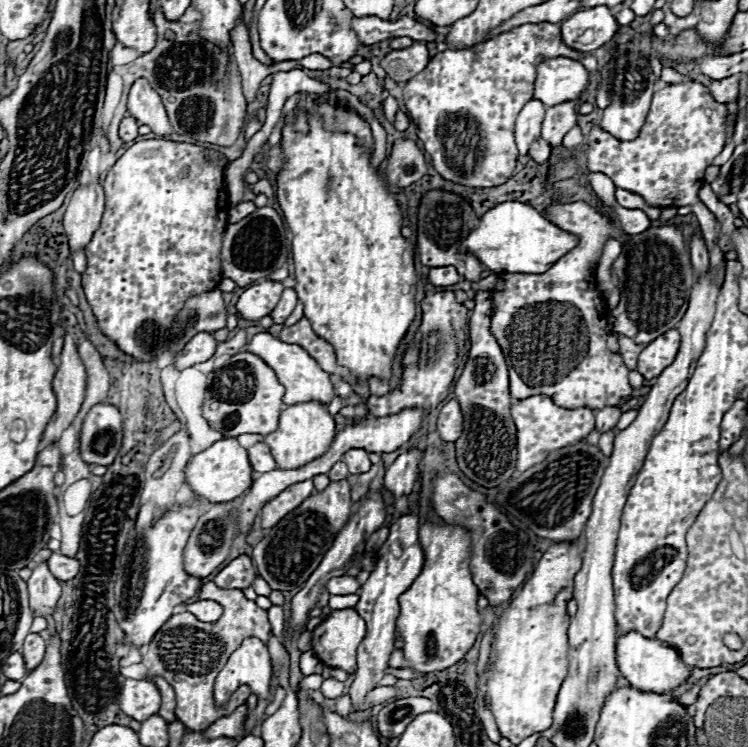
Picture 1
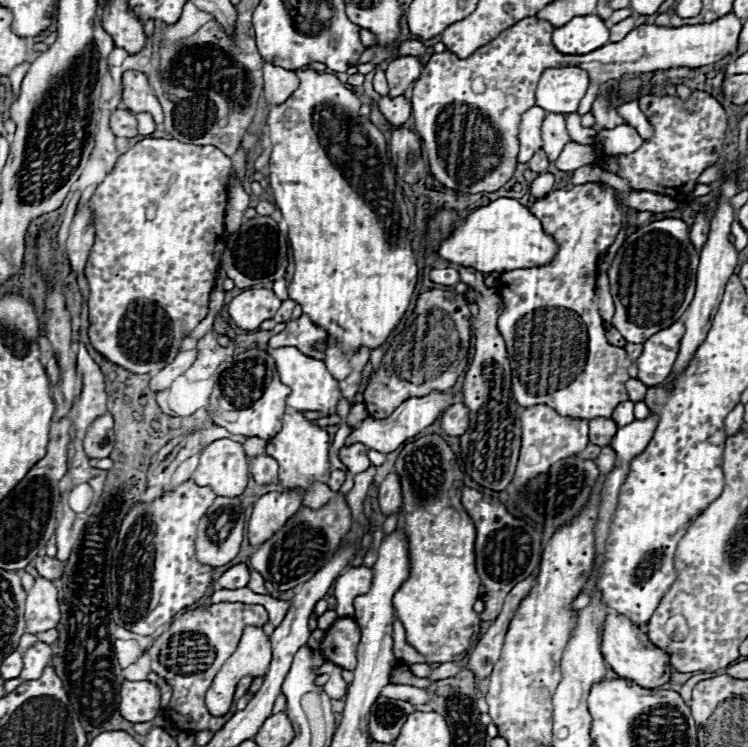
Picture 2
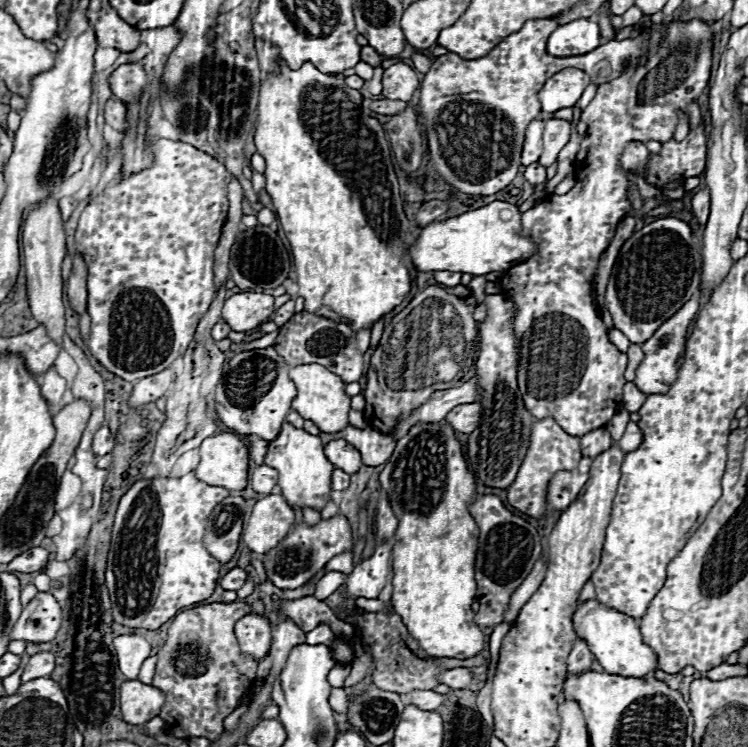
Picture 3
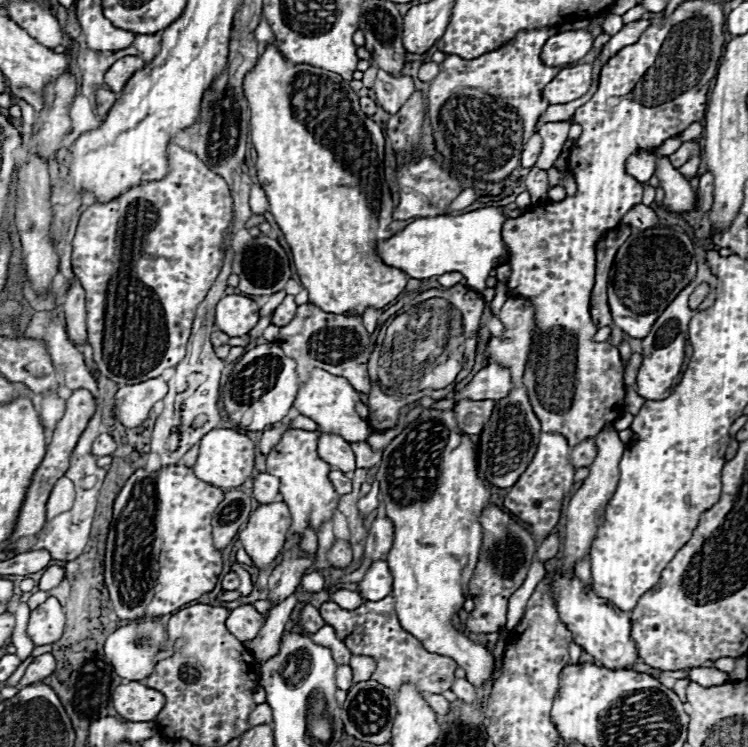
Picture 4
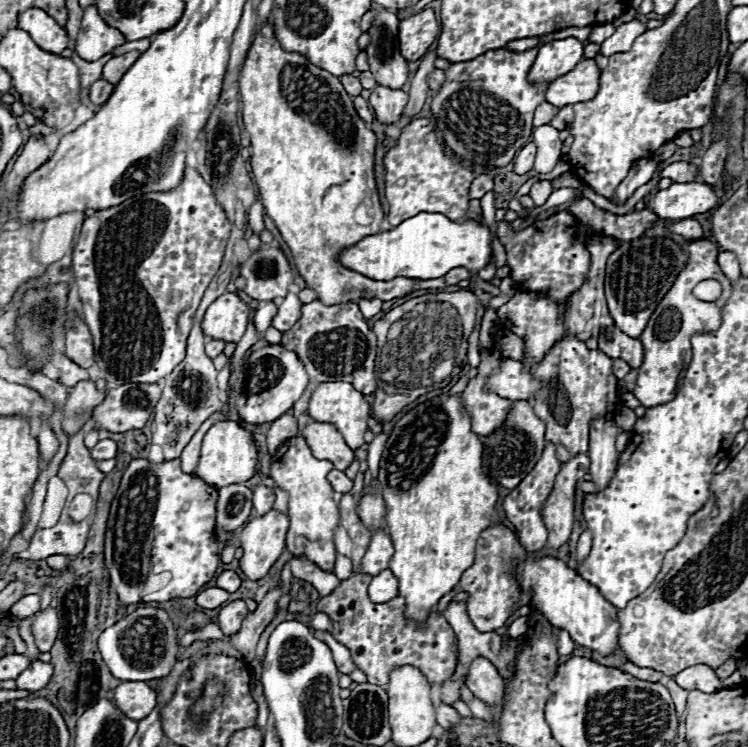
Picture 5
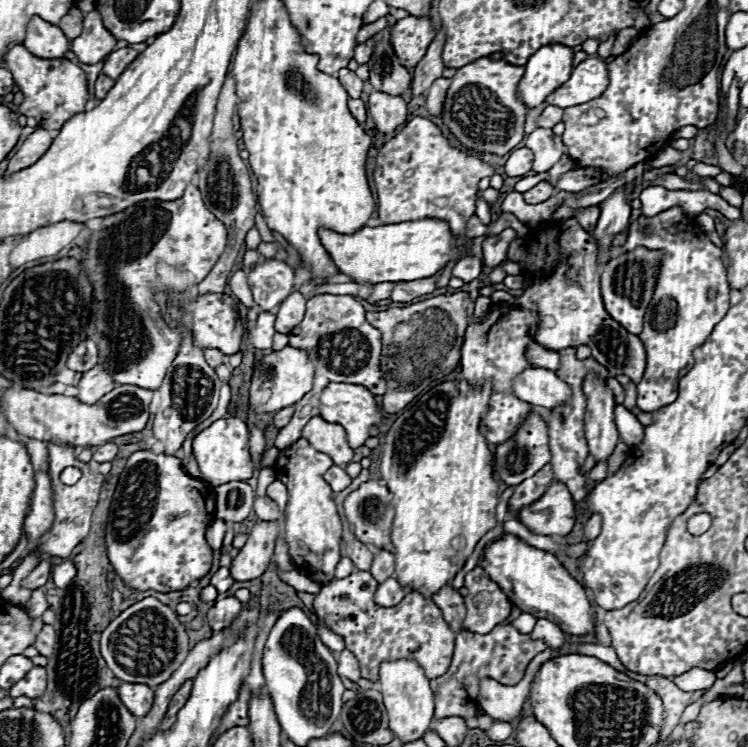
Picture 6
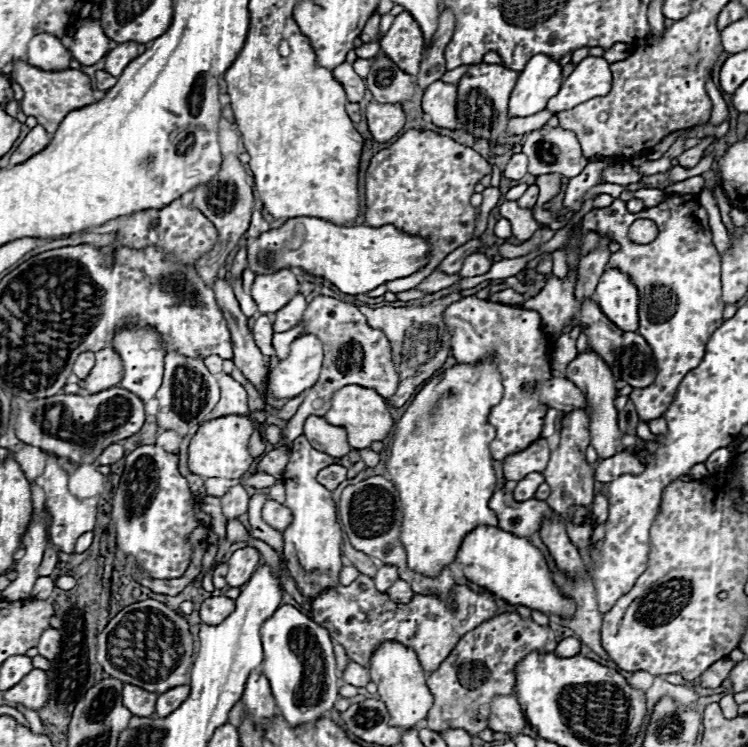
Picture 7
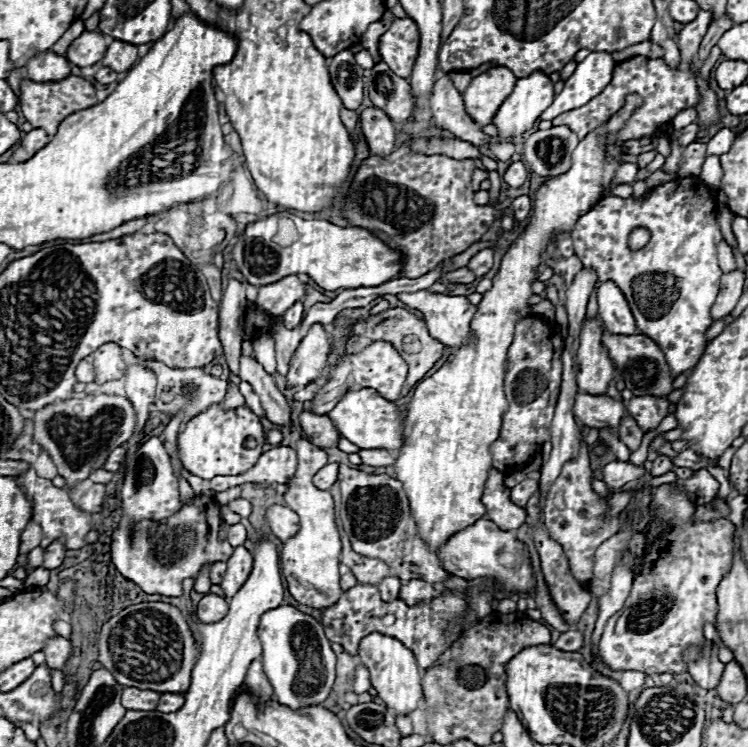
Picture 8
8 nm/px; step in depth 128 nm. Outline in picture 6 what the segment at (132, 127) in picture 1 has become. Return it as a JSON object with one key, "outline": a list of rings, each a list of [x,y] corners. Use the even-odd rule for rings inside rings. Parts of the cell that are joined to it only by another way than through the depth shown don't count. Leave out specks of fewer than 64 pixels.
{"outline":[[[100,74],[98,76],[98,80],[96,80],[96,98],[104,98],[106,94],[108,94],[108,90],[114,86],[114,80],[112,78],[108,78],[108,76],[104,76],[104,74]]]}

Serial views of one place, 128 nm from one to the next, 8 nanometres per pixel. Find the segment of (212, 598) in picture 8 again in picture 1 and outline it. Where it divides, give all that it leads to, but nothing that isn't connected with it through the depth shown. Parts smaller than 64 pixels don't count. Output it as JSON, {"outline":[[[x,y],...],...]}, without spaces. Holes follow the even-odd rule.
{"outline":[[[254,636],[246,638],[216,676],[214,702],[216,706],[222,706],[243,684],[248,684],[258,698],[270,698],[270,680],[272,664],[266,644]]]}

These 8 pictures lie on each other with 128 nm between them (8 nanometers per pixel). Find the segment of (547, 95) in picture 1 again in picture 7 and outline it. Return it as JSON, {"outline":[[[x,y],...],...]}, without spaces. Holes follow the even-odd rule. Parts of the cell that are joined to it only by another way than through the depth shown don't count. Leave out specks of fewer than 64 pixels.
{"outline":[[[588,56],[562,82],[560,92],[550,98],[546,110],[558,114],[592,98],[604,96],[610,92],[610,82],[612,82],[610,64],[602,56],[600,58]]]}

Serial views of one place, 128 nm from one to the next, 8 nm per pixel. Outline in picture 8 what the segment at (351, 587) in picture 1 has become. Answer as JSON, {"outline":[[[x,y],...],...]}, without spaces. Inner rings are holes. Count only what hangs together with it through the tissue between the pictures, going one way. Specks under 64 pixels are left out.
{"outline":[[[410,580],[408,584],[402,586],[400,600],[406,600],[408,606],[416,606],[416,604],[422,604],[426,600],[438,598],[442,594],[444,594],[444,590],[436,590],[432,584],[424,582],[424,580]]]}

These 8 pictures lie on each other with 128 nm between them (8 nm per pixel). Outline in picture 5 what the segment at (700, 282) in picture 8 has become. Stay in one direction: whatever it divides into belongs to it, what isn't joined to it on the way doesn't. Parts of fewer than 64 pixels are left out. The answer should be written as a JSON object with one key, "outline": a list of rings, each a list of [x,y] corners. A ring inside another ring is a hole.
{"outline":[[[658,220],[654,226],[650,226],[642,236],[648,238],[672,238],[676,240],[684,252],[688,254],[686,266],[676,276],[672,288],[666,292],[666,296],[658,302],[654,314],[648,320],[648,326],[640,334],[640,340],[644,344],[644,364],[638,370],[638,382],[634,388],[634,396],[640,400],[642,406],[658,406],[664,402],[670,402],[676,398],[676,386],[680,380],[680,372],[684,370],[684,350],[690,346],[690,338],[694,334],[708,334],[720,328],[722,322],[722,308],[730,298],[730,280],[722,274],[716,256],[718,246],[710,240],[680,240],[674,232],[670,232],[670,224],[674,220]],[[714,278],[722,284],[722,296],[716,302],[702,302],[698,300],[692,290],[698,282]]]}

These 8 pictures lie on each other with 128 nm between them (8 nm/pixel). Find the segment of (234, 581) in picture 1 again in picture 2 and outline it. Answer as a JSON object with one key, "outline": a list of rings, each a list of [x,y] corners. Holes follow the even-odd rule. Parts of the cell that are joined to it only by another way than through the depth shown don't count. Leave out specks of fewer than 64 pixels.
{"outline":[[[236,564],[236,566],[232,566],[230,570],[226,570],[226,572],[220,576],[218,584],[220,584],[222,588],[234,590],[234,588],[244,588],[244,586],[248,584],[248,580],[250,580],[248,566],[246,566],[246,564]]]}

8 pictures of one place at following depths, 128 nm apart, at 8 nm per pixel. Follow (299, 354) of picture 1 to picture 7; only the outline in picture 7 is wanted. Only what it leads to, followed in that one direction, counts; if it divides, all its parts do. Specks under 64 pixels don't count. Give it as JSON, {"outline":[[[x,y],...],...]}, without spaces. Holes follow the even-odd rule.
{"outline":[[[356,384],[344,386],[332,396],[332,408],[326,412],[324,418],[334,426],[344,428],[348,434],[348,444],[356,450],[370,448],[372,442],[386,440],[394,426],[394,420],[392,420],[386,400],[380,394],[376,394],[372,388],[362,388]]]}

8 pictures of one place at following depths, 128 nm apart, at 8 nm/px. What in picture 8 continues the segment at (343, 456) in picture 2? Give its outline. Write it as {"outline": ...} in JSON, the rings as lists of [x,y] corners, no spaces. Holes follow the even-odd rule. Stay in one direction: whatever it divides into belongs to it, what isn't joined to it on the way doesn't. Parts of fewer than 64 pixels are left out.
{"outline":[[[304,410],[300,416],[300,426],[304,430],[304,436],[314,444],[314,446],[336,446],[338,444],[338,430],[332,424],[332,420],[326,414],[314,414],[310,410]]]}

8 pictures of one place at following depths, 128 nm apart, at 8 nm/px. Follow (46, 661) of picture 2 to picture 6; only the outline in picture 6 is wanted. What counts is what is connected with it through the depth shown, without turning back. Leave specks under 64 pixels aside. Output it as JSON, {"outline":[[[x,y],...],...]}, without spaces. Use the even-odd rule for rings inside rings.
{"outline":[[[34,666],[16,686],[12,686],[10,696],[28,696],[28,698],[40,698],[46,690],[46,670],[42,666]]]}

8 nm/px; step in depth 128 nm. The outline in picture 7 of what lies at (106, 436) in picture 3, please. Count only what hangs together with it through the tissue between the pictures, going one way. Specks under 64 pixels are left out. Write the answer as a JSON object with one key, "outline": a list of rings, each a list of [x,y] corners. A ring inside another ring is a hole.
{"outline":[[[112,444],[112,446],[108,446],[100,456],[98,456],[98,464],[102,464],[102,466],[112,466],[112,464],[116,464],[118,460],[122,460],[124,458],[124,448],[120,446],[120,444]]]}

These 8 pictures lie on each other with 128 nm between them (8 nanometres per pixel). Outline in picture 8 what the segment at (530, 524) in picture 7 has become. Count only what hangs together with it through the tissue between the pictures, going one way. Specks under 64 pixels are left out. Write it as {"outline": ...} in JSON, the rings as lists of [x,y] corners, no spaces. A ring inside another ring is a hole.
{"outline":[[[492,468],[488,472],[482,504],[486,506],[486,516],[502,530],[516,530],[526,522],[526,510],[510,500],[510,488],[504,484],[500,470]]]}

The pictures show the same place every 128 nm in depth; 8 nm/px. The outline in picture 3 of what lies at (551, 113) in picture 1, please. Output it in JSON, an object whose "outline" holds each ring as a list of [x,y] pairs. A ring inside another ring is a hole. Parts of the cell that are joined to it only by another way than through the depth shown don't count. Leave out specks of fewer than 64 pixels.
{"outline":[[[558,118],[546,120],[546,126],[544,126],[544,152],[538,160],[540,166],[548,168],[556,162],[558,152],[566,146],[566,142],[570,138],[570,130],[572,130],[572,122],[558,120]]]}

